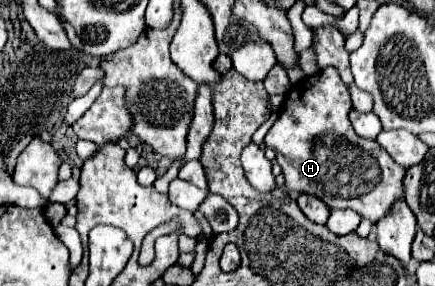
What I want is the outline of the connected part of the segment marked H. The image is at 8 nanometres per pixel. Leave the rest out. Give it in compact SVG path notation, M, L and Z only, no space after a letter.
M323 69L311 77L291 85L285 93L279 117L265 135L265 147L277 153L277 163L285 175L285 187L295 193L307 193L319 197L331 209L353 209L369 221L379 221L397 199L403 199L403 175L405 169L391 161L391 155L379 147L377 141L359 137L349 121L351 97L347 85L341 81L335 69Z

